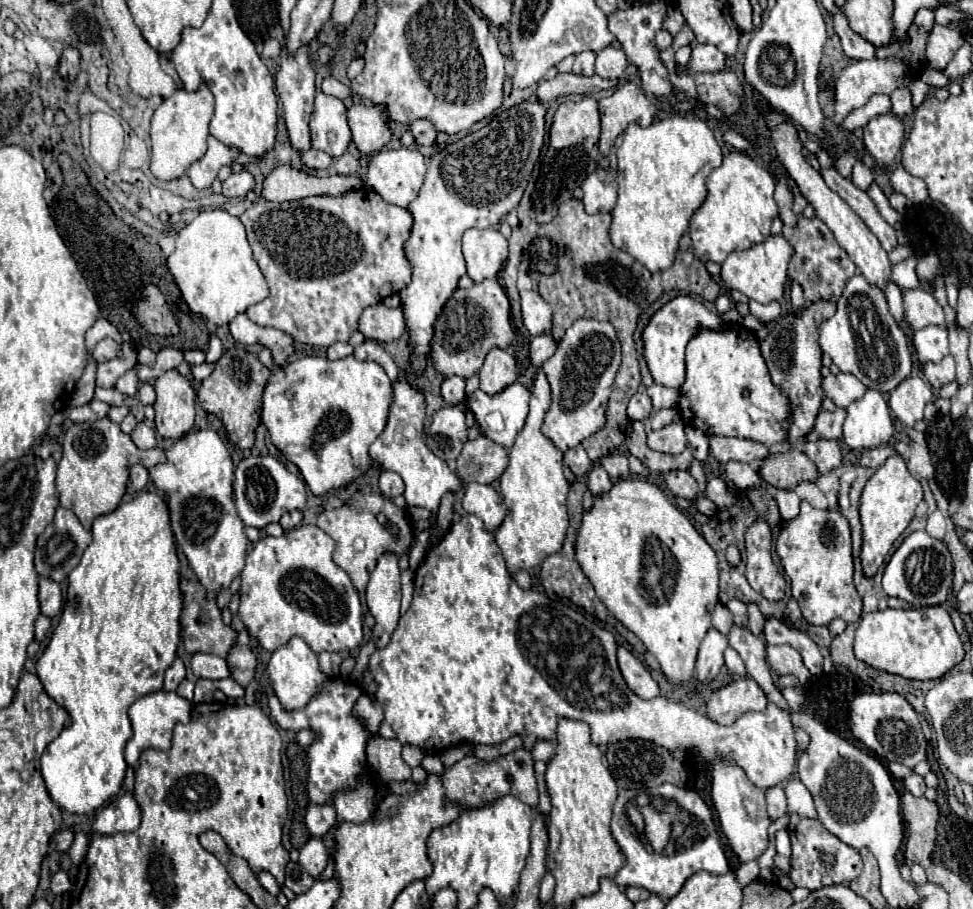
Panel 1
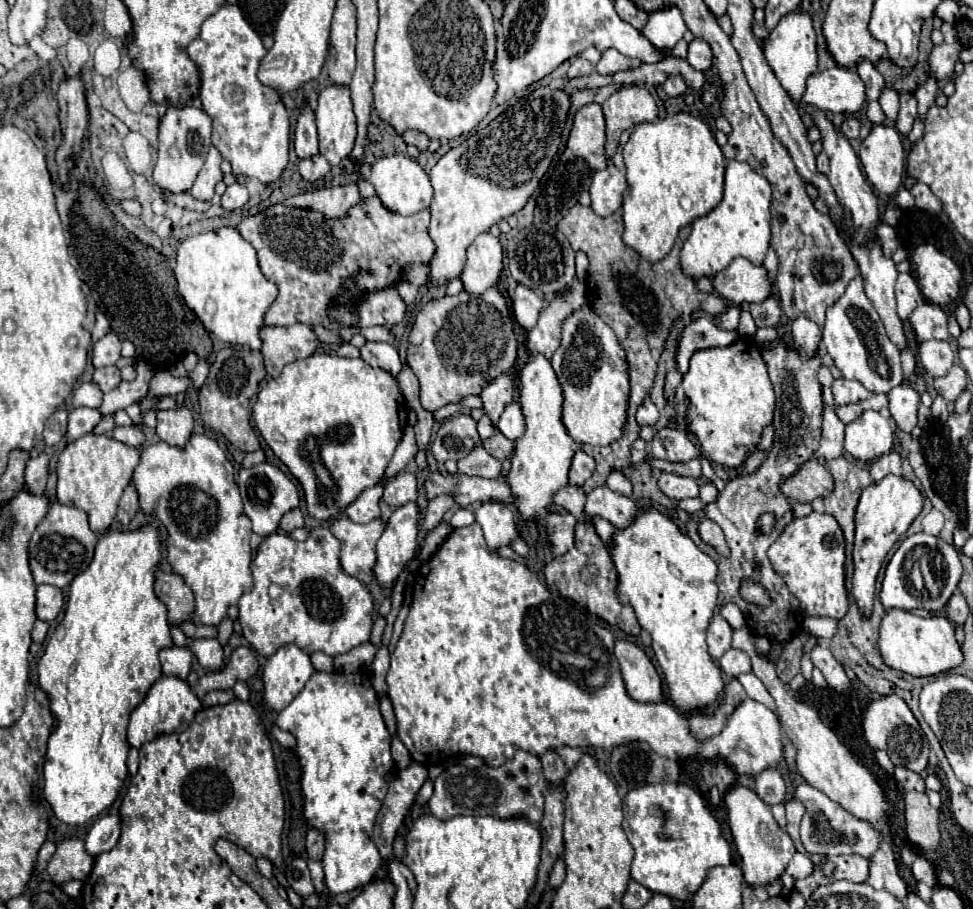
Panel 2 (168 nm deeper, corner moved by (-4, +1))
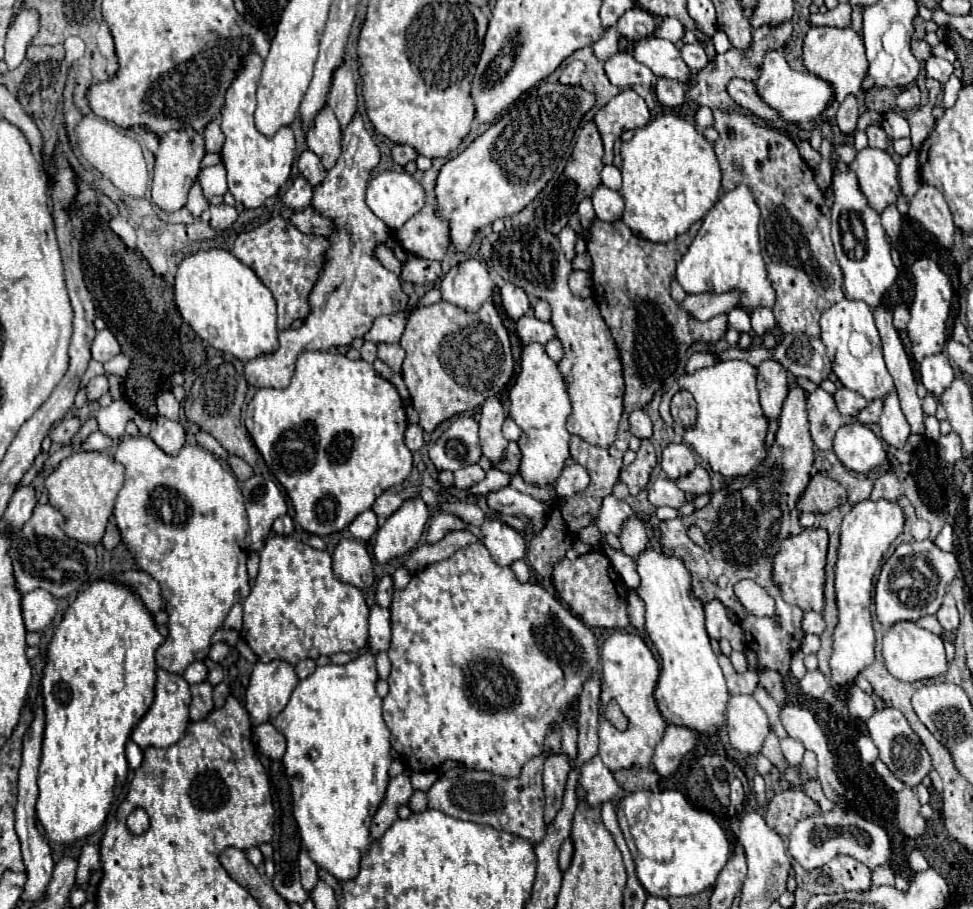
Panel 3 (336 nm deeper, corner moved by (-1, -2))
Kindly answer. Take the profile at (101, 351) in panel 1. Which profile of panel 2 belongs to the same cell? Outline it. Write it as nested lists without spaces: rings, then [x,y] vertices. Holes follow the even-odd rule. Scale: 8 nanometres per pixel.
[[[107,333],[105,337],[101,337],[91,349],[91,363],[95,369],[115,365],[119,357],[121,357],[121,341],[115,333]]]

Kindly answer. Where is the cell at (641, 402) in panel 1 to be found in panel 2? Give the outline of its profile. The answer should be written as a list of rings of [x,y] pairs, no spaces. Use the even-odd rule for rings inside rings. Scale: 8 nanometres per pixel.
[[[645,399],[645,401],[641,403],[639,411],[637,411],[637,423],[639,423],[641,427],[643,427],[643,425],[653,427],[653,425],[657,423],[657,419],[659,419],[659,411],[657,411],[657,407],[653,405],[651,399]]]

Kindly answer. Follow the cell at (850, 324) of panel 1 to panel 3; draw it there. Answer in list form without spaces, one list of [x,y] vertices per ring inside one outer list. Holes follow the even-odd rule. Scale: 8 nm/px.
[[[848,298],[836,302],[822,314],[820,328],[822,328],[820,338],[826,344],[832,370],[846,388],[862,394],[866,400],[884,398],[894,388],[892,376],[888,374],[888,368],[882,358],[880,336],[866,302],[852,302]]]

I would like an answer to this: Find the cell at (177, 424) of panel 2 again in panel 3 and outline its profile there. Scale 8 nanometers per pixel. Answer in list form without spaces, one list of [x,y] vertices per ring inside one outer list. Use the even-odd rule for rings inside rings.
[[[156,416],[152,420],[152,430],[150,430],[150,438],[170,456],[178,454],[180,448],[186,442],[186,432],[182,428],[180,422],[164,418],[164,416]]]

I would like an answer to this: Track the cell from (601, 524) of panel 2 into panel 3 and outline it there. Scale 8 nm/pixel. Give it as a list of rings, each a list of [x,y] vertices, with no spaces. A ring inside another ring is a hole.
[[[602,544],[602,552],[608,556],[608,560],[612,562],[612,566],[614,566],[614,570],[622,576],[622,580],[626,582],[626,586],[628,588],[634,588],[634,586],[638,586],[638,574],[636,574],[636,570],[634,570],[634,562],[632,562],[632,558],[630,556],[626,556],[622,550],[614,550],[610,544]]]

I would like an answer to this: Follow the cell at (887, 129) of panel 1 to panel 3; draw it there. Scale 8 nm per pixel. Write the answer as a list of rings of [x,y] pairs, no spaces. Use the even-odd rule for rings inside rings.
[[[864,148],[856,154],[850,168],[858,176],[858,184],[868,198],[870,206],[880,214],[888,204],[896,202],[900,194],[898,166],[890,152]]]

